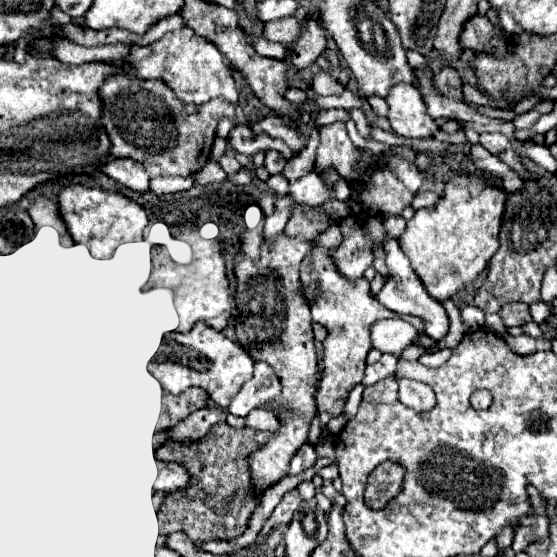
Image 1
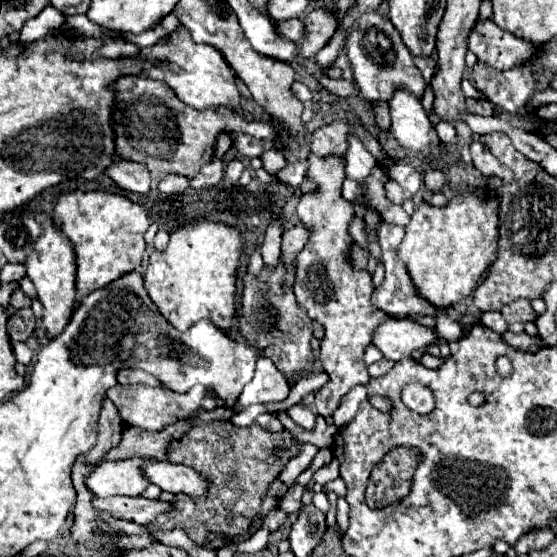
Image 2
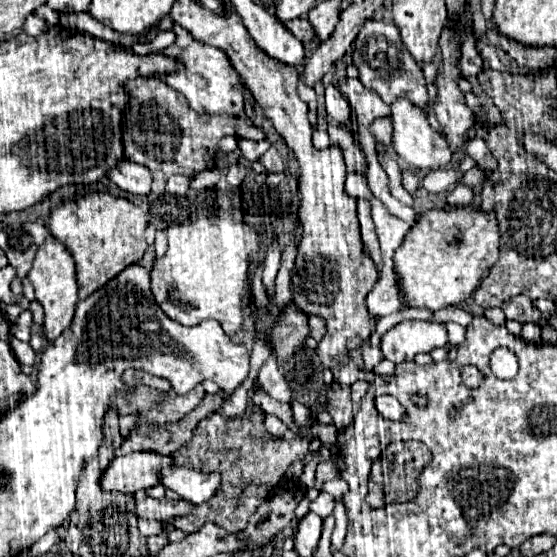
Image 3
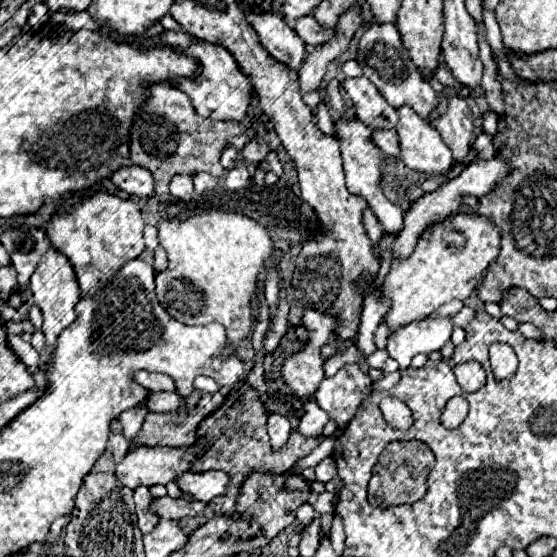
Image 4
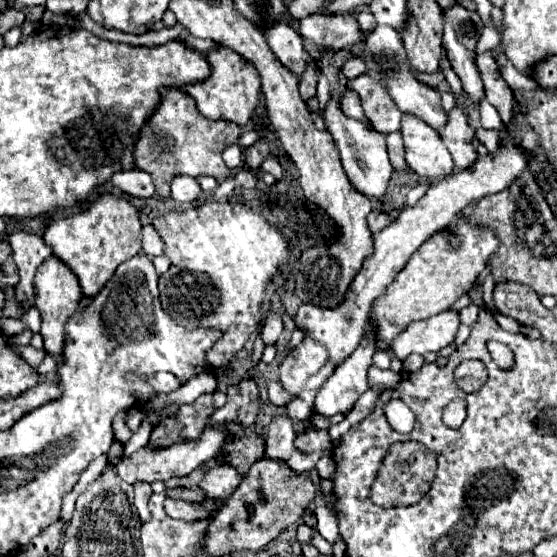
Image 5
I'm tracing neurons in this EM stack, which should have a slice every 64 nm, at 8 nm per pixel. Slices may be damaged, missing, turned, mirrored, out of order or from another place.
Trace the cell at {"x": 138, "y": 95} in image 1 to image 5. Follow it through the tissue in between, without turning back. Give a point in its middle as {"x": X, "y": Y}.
{"x": 177, "y": 141}

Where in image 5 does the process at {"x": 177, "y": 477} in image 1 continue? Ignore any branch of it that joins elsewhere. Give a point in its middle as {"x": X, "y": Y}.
{"x": 218, "y": 484}

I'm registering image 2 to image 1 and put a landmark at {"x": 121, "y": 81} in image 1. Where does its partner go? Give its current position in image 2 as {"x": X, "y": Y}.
{"x": 121, "y": 81}

